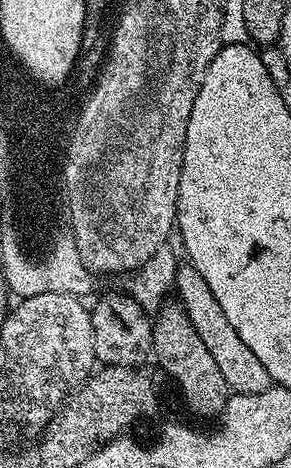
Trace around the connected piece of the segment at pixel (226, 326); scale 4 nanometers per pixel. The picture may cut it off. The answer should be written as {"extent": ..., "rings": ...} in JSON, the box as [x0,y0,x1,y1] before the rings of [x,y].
{"extent":[175,265,271,395],"rings":[[[188,265],[178,266],[175,284],[175,294],[190,318],[191,325],[199,333],[200,340],[207,345],[207,350],[212,354],[212,358],[219,365],[220,372],[223,373],[224,380],[227,381],[230,392],[238,395],[250,395],[251,393],[263,393],[271,386],[271,380],[267,369],[263,369],[263,361],[251,353],[248,345],[235,333],[231,326],[231,321],[227,321],[227,316],[223,309],[219,309],[219,301],[215,301],[215,293],[211,293],[211,285],[203,277],[199,277],[199,269]]]}

